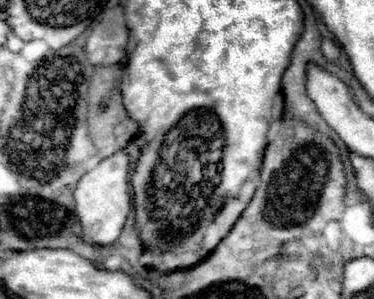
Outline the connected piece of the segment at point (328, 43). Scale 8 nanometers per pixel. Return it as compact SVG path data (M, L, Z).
M323 38L323 42L321 42L321 50L323 50L323 54L325 54L325 58L327 60L337 60L339 58L339 54L341 54L341 50L339 50L339 46L333 42L333 40L329 40L329 38Z

